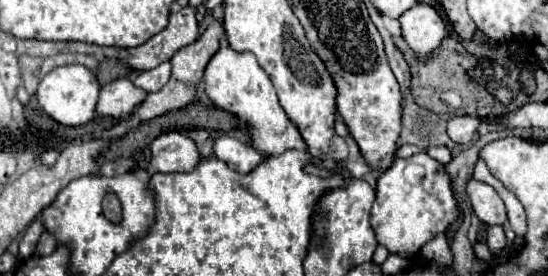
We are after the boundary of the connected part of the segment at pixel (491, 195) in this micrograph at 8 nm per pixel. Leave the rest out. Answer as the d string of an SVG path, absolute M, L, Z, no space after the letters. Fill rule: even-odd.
M471 178L467 182L467 196L471 200L473 212L485 224L503 224L507 220L507 210L499 194L485 182Z

